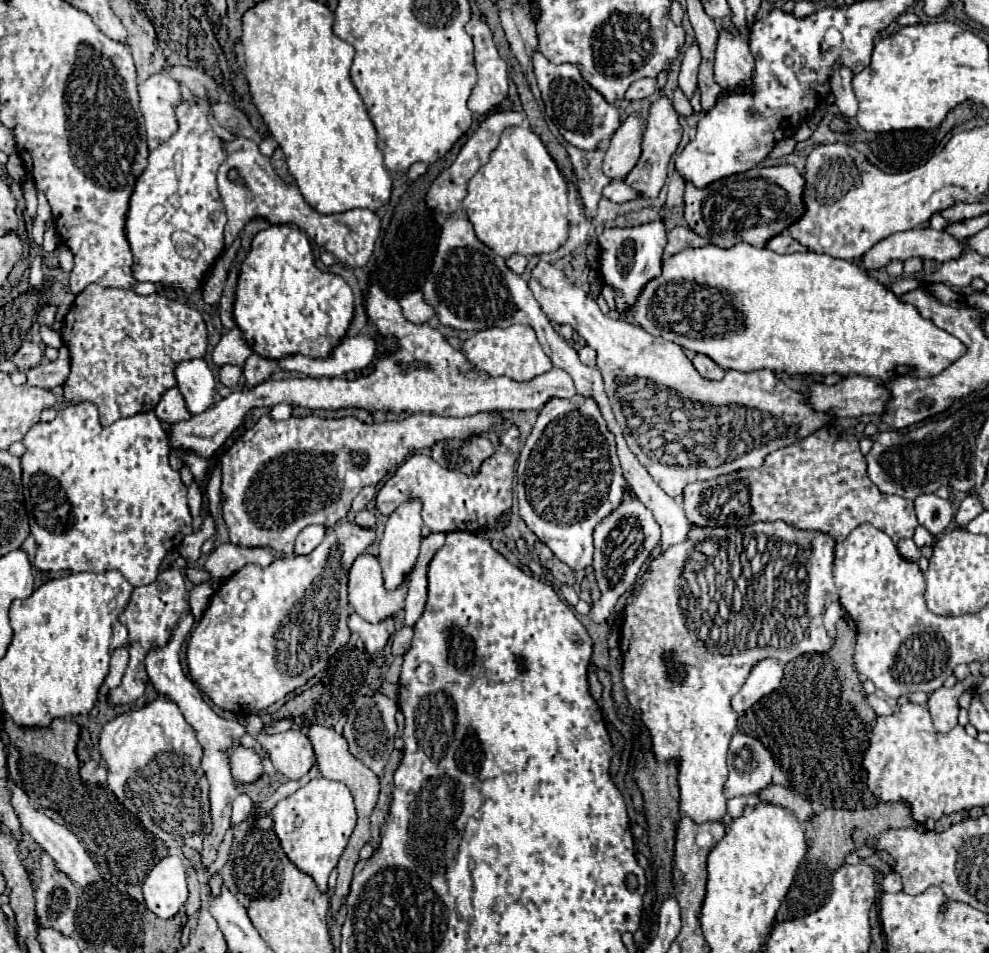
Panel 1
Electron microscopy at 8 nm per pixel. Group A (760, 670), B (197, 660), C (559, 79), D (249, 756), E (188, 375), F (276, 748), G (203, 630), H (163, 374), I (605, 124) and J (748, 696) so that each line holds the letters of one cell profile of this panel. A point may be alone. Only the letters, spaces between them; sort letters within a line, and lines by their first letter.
A J
B G
C I
D
E
F
H

